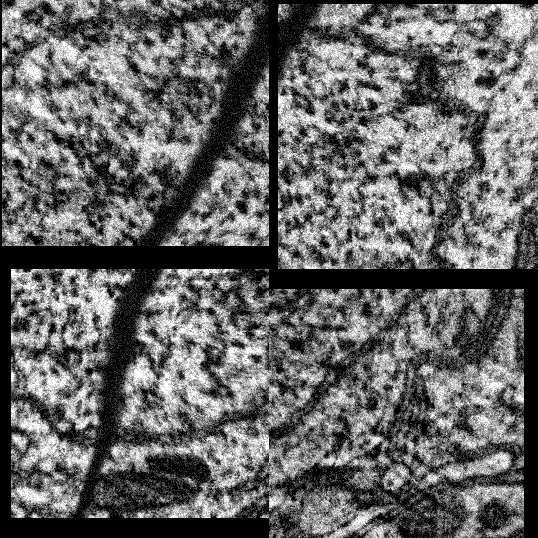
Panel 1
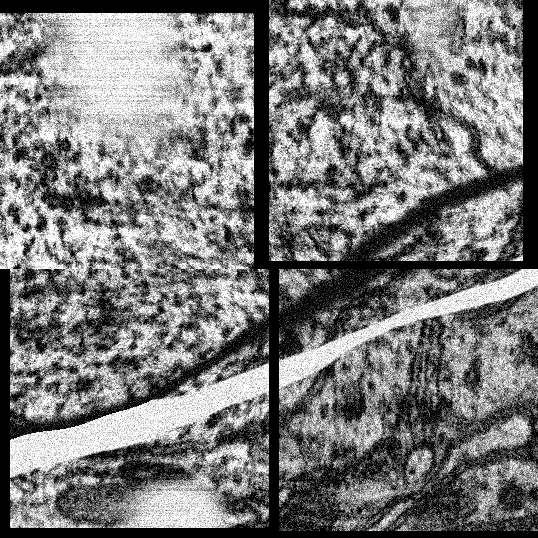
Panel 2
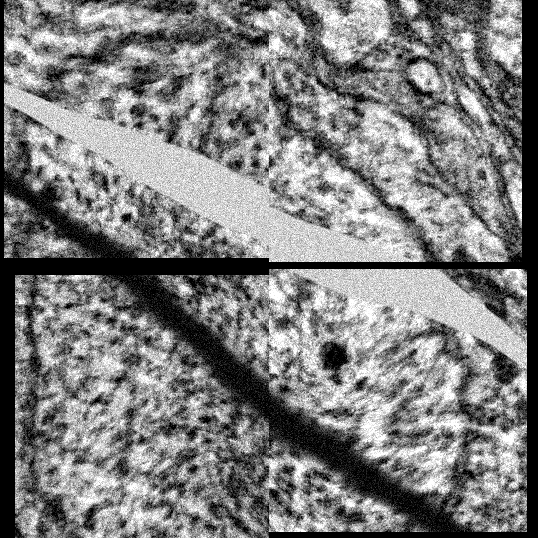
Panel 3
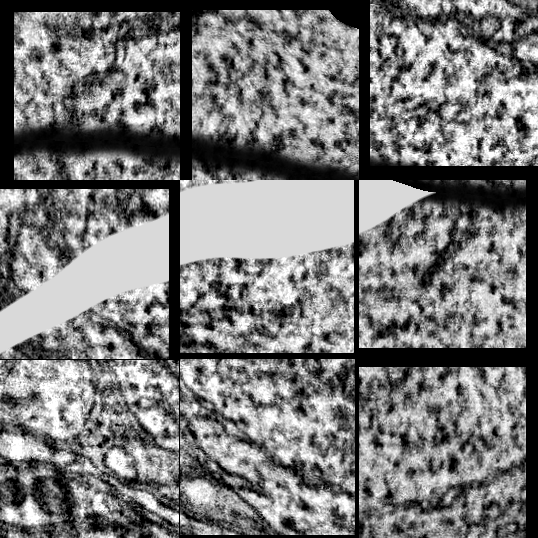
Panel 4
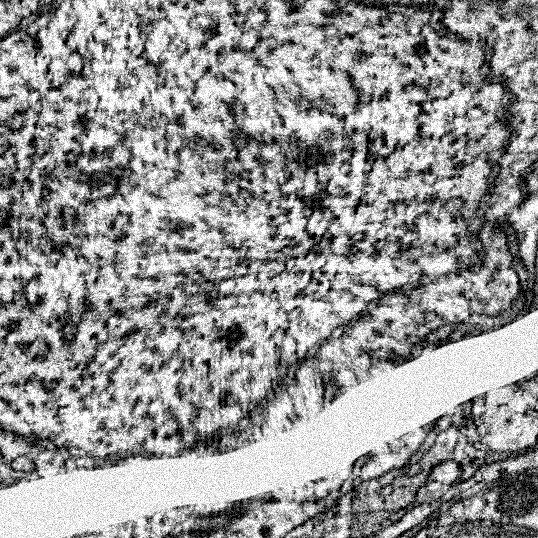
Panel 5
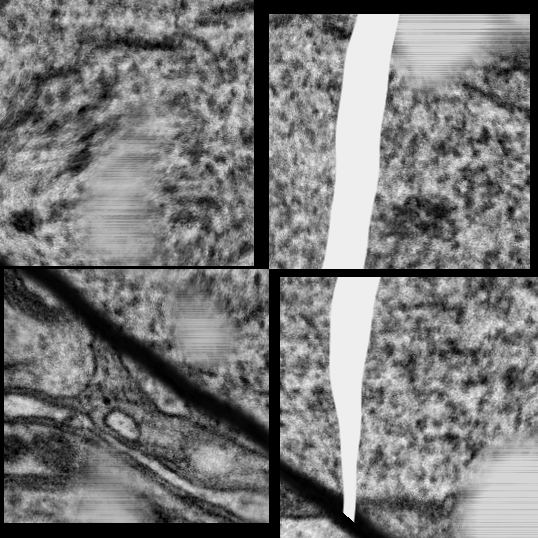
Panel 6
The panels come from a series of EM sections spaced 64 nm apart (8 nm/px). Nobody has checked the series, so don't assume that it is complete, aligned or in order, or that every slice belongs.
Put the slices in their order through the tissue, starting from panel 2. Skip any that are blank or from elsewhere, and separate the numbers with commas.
2, 1, 6, 4, 5, 3

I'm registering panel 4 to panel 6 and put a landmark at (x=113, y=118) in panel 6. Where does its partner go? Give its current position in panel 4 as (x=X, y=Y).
(x=161, y=114)

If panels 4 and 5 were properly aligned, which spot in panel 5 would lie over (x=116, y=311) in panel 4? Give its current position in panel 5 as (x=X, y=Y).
(x=413, y=268)

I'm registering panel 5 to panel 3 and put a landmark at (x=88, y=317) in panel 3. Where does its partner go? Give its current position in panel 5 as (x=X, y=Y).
(x=211, y=22)

